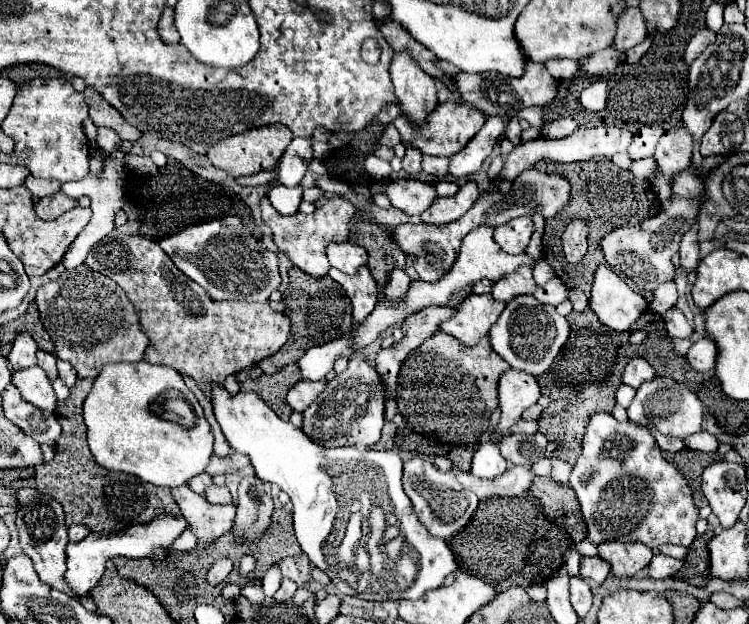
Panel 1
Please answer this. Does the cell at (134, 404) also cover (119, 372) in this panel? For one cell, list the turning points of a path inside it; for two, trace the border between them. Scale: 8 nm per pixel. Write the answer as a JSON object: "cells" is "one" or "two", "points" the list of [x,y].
{"cells":"one","points":[[127,388]]}

